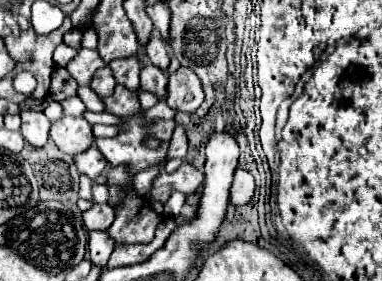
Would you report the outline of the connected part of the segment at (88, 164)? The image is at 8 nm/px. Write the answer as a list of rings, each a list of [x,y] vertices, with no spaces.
[[[93,143],[85,153],[75,155],[75,165],[77,165],[79,173],[89,175],[91,179],[95,179],[95,177],[101,175],[101,171],[103,171],[105,165],[107,165],[107,161],[105,161],[105,157],[99,153],[99,149],[95,149],[95,143]]]

